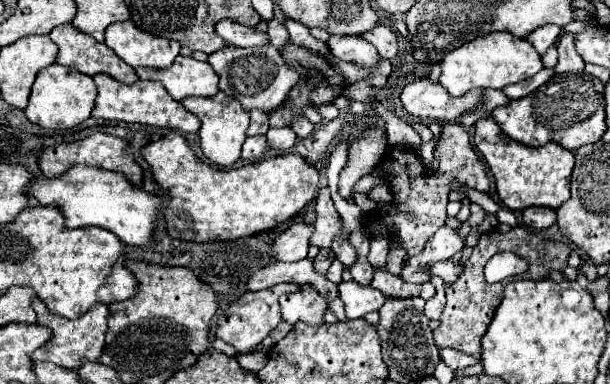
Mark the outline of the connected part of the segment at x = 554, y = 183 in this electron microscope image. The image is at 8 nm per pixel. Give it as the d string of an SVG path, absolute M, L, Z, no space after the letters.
M493 117L479 119L475 123L475 145L485 157L497 185L499 199L511 211L523 211L527 207L551 207L559 209L569 199L569 181L573 171L573 153L557 143L547 143L543 147L527 147L523 143L505 139L501 127Z

